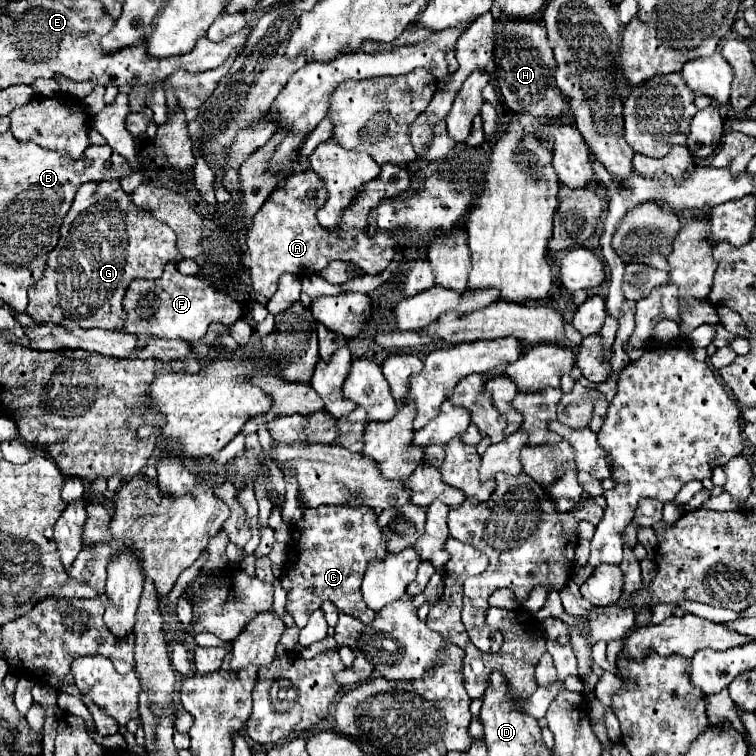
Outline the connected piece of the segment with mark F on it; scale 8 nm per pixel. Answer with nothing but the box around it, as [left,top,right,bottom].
[124,262,242,346]

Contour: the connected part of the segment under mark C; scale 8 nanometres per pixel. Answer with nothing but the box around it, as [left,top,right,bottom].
[282,494,386,629]

